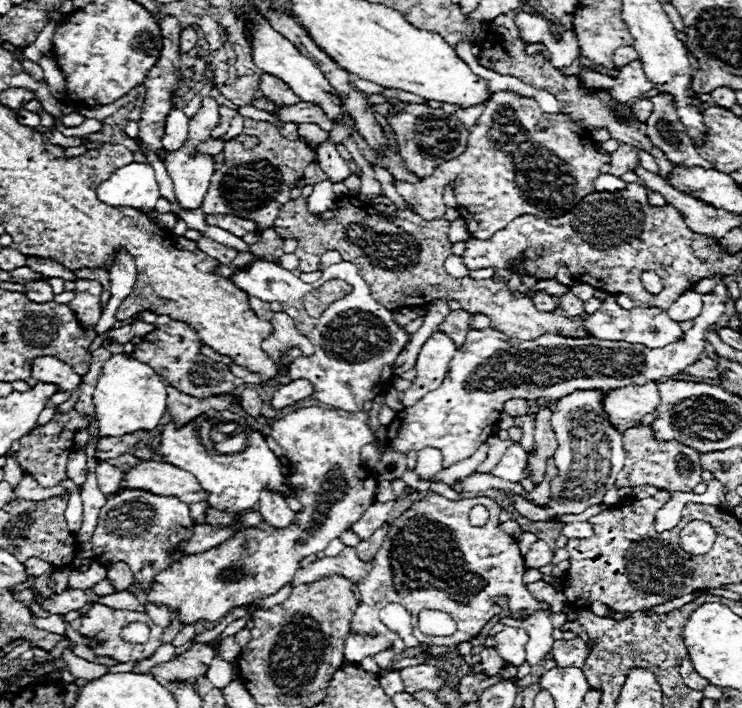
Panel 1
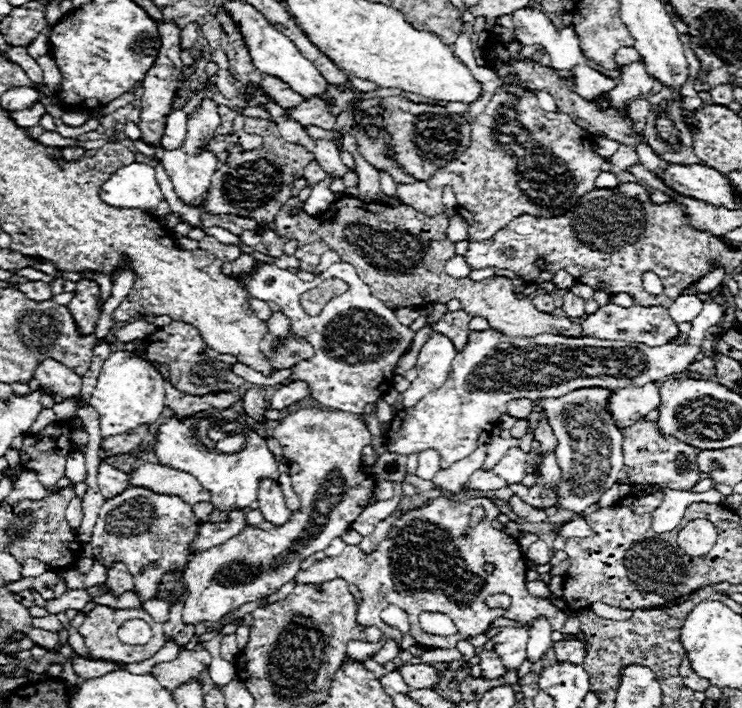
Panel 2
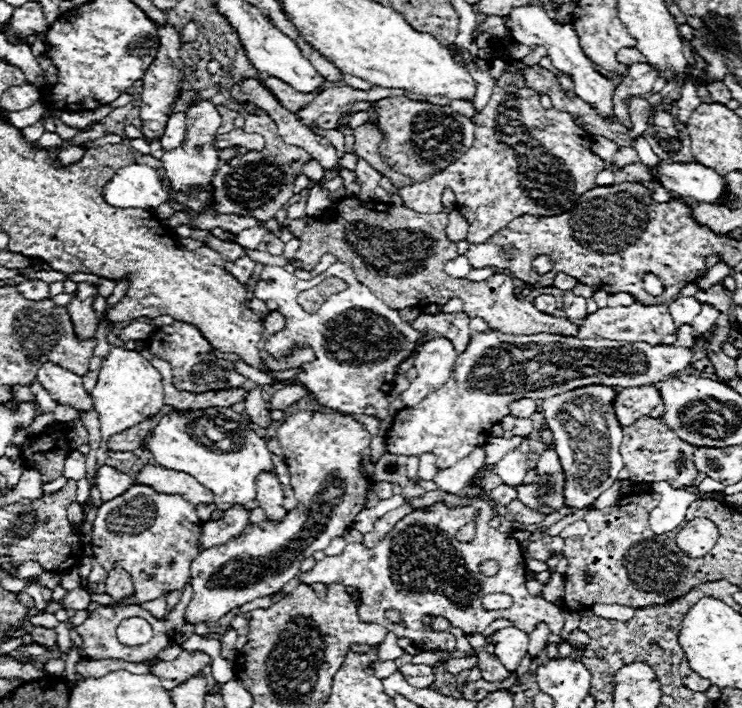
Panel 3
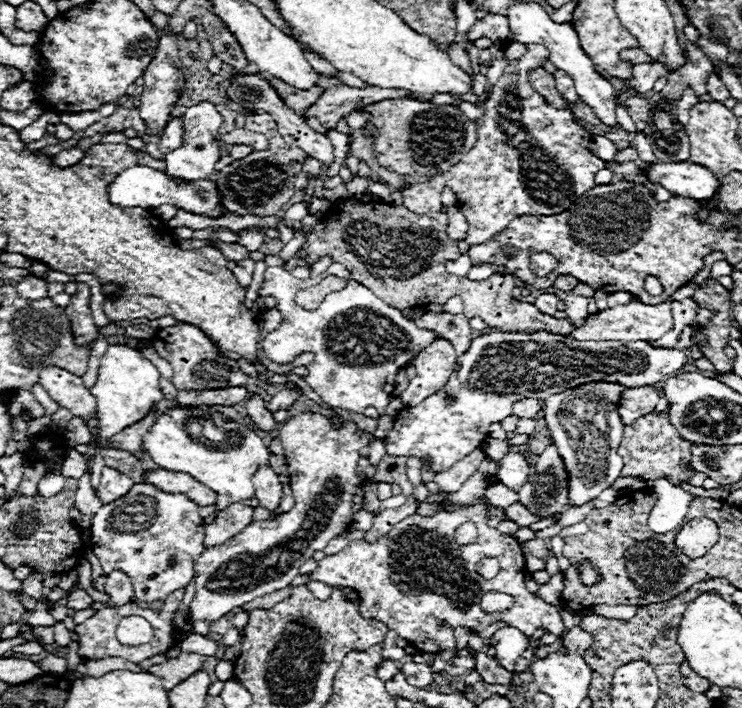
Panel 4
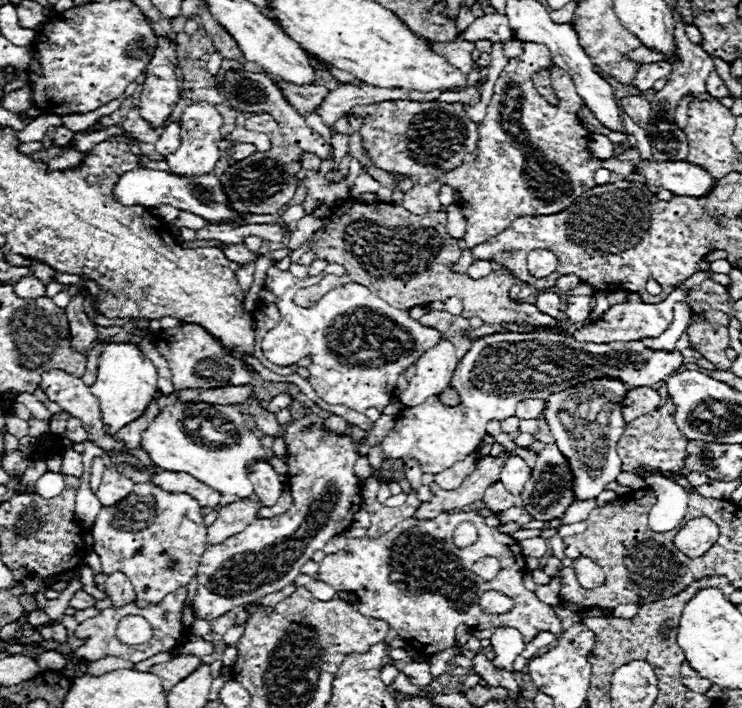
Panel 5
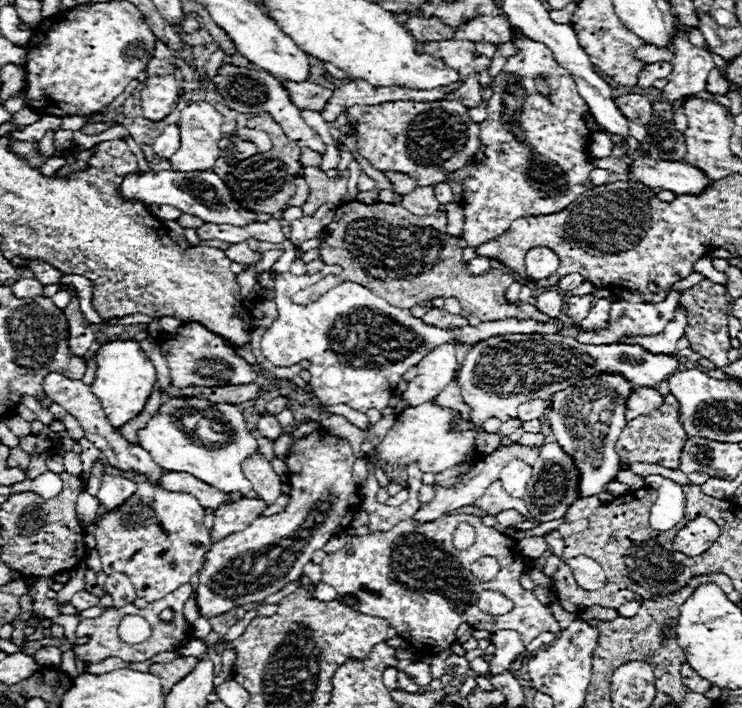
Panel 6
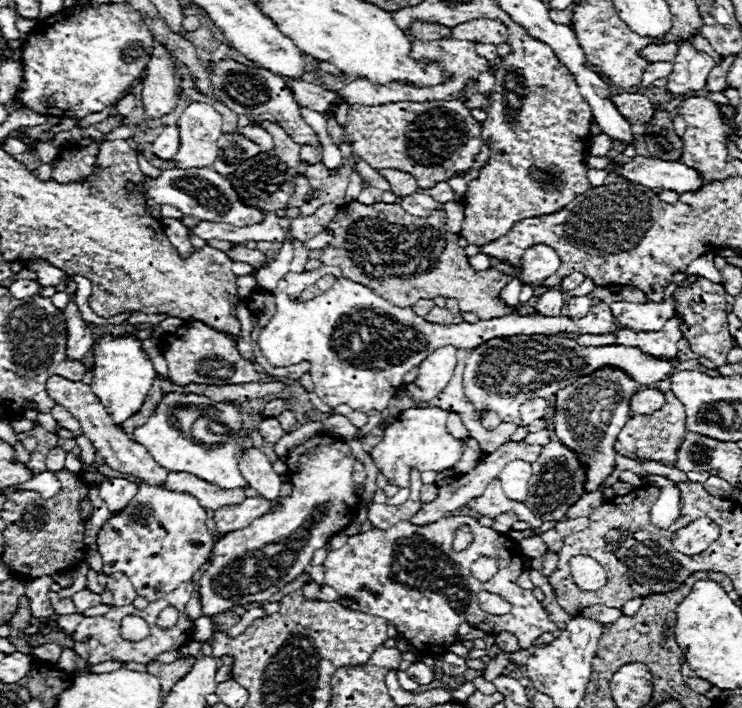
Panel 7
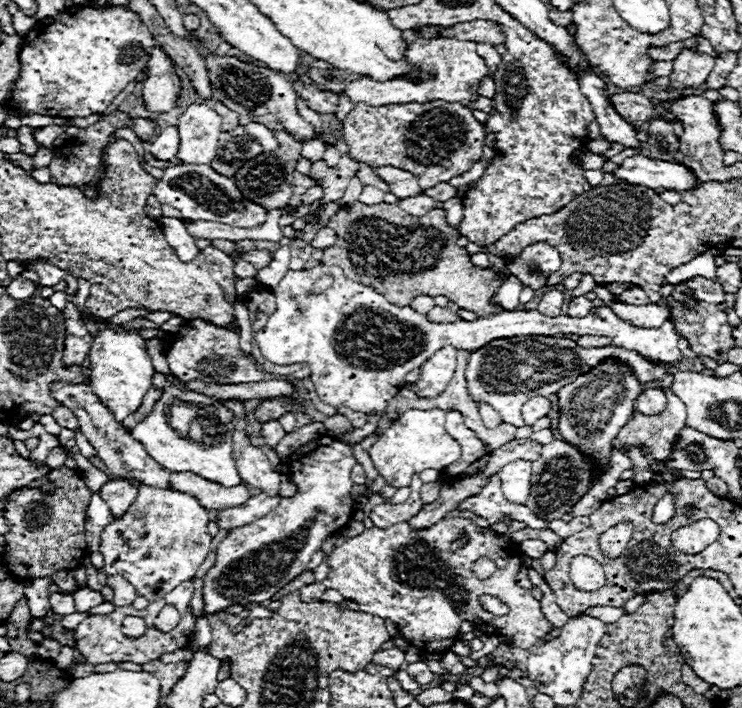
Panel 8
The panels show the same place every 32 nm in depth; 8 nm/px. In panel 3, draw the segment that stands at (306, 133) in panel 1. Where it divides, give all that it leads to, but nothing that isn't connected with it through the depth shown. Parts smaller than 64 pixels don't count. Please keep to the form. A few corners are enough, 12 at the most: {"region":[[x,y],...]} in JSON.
{"region":[[312,129],[336,148],[339,160],[346,153],[345,136],[337,129]]}

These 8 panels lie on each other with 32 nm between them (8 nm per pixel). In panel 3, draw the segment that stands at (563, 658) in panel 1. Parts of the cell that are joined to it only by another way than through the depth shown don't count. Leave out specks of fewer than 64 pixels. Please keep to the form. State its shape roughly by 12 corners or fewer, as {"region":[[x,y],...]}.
{"region":[[568,642],[558,644],[560,658],[582,660],[584,650],[576,650]]}

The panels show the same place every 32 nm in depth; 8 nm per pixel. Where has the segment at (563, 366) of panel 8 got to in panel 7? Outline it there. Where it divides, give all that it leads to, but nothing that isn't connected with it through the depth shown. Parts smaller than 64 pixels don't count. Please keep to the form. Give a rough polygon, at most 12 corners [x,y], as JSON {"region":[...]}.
{"region":[[502,336],[468,354],[476,410],[523,426],[520,404],[604,366],[640,386],[676,360],[564,336]]}

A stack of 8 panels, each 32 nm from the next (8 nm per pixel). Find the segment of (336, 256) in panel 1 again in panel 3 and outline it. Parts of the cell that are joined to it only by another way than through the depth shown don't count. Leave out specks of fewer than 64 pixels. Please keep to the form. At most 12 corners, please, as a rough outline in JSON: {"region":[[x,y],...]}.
{"region":[[326,253],[310,273],[313,277],[325,272],[334,262],[336,256]]}

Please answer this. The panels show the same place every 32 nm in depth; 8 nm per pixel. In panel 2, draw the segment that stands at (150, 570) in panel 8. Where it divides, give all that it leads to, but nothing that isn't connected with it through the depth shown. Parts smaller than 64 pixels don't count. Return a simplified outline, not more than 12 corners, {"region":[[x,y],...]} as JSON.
{"region":[[126,488],[100,508],[90,544],[130,568],[138,598],[192,556],[190,504]]}

